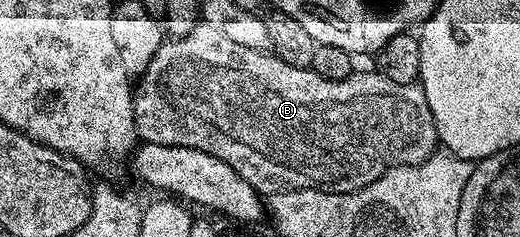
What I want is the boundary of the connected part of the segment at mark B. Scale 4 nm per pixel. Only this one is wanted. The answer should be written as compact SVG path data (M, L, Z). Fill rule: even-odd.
M195 24L185 34L166 37L161 43L159 52L155 52L151 64L147 66L144 74L140 75L141 90L139 86L133 96L133 119L137 125L137 136L142 143L177 145L211 153L219 160L226 161L262 196L283 194L286 190L327 190L331 194L350 194L379 180L379 176L383 176L389 170L427 161L439 146L437 129L420 85L395 84L395 80L387 80L387 76L369 70L363 71L362 74L361 71L354 72L351 76L347 76L347 80L327 80L308 66L295 68L277 57L276 53L243 48L243 44L233 43L228 36L223 36L216 28Z

